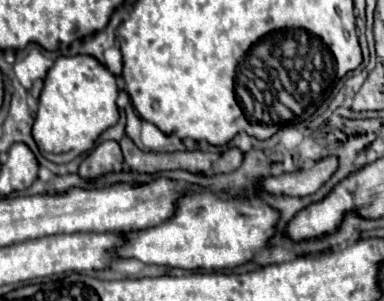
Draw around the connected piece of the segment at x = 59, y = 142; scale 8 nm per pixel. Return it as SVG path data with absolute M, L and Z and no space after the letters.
M60 56L48 70L44 88L40 94L38 112L34 118L32 136L44 158L56 164L66 164L88 152L96 138L120 118L118 106L118 84L116 76L100 64L94 56Z

